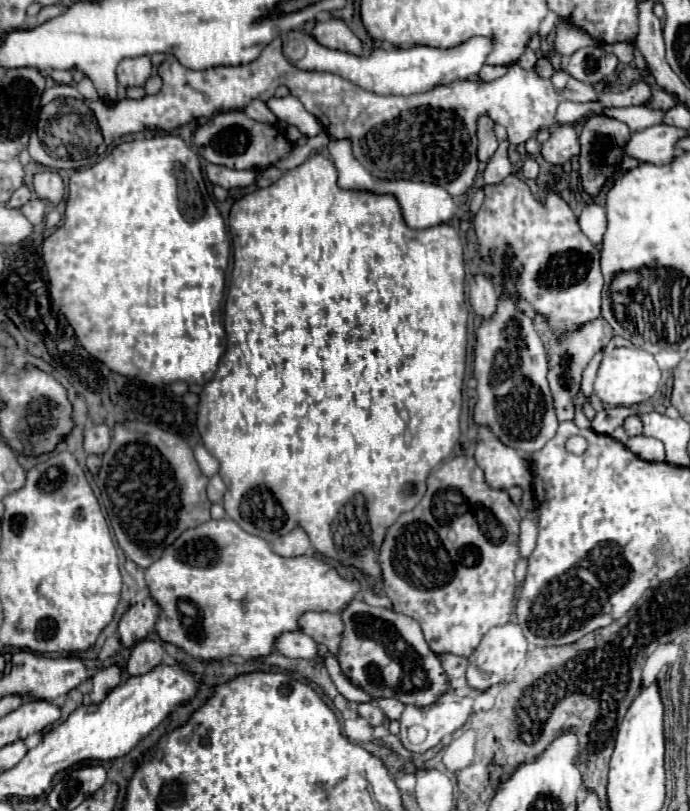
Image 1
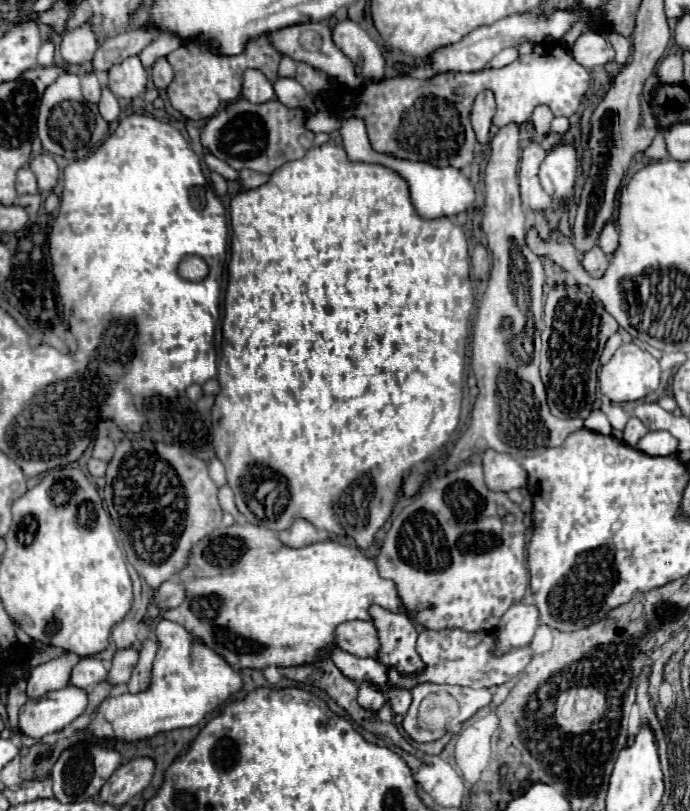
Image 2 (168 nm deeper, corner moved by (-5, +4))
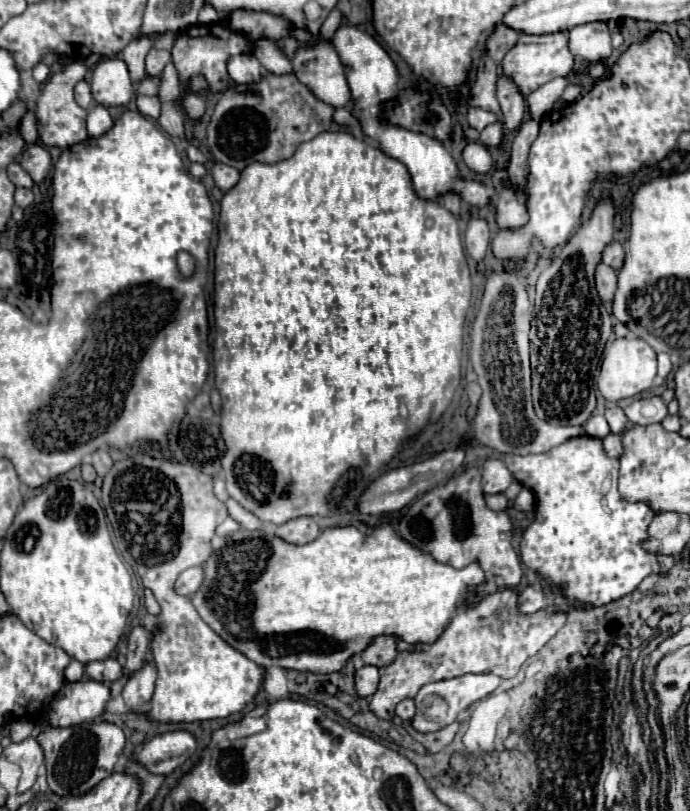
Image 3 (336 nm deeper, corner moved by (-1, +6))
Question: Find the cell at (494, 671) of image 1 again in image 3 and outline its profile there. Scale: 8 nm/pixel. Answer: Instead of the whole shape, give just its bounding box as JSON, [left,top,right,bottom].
[520,586,546,614]

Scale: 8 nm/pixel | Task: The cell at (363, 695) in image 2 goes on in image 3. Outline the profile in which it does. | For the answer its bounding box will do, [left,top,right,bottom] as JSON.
[356,666,378,696]

